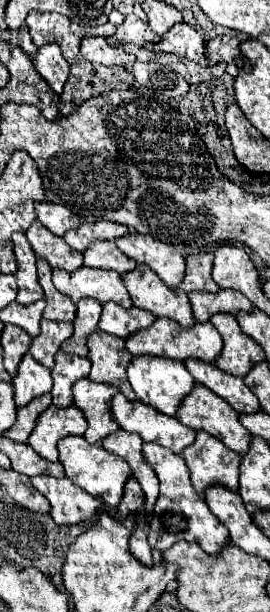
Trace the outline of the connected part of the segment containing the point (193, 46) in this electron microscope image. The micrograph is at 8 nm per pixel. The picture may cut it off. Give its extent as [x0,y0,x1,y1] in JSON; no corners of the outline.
[144,23,208,65]

